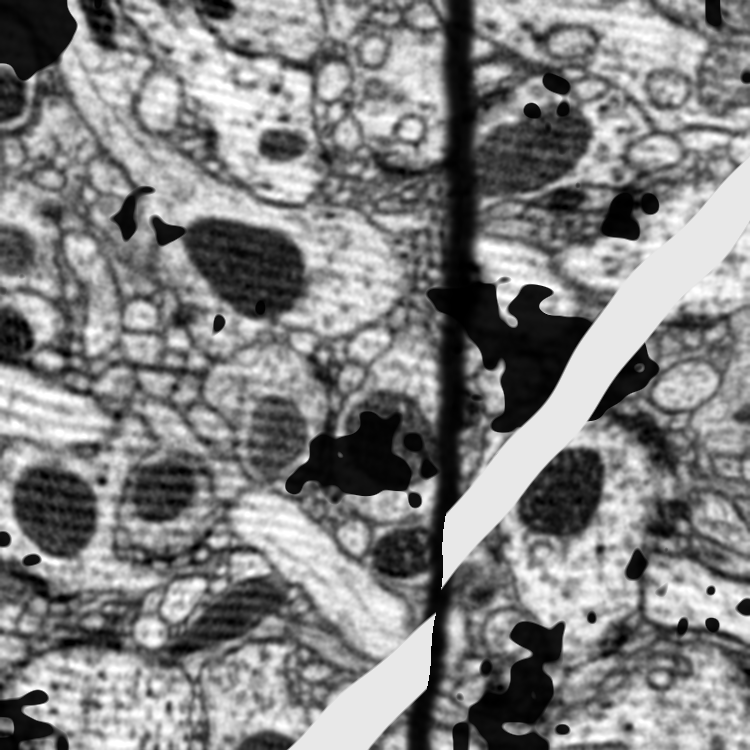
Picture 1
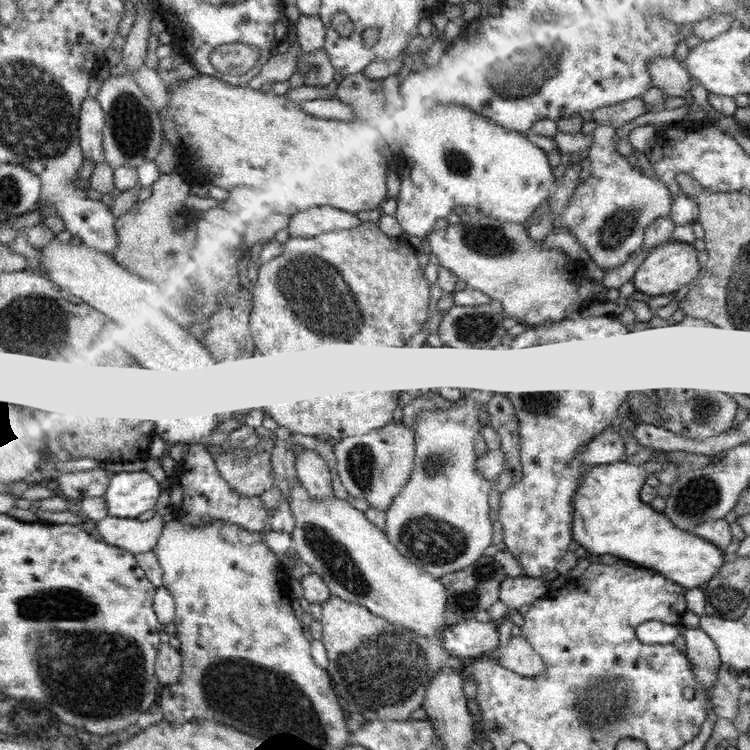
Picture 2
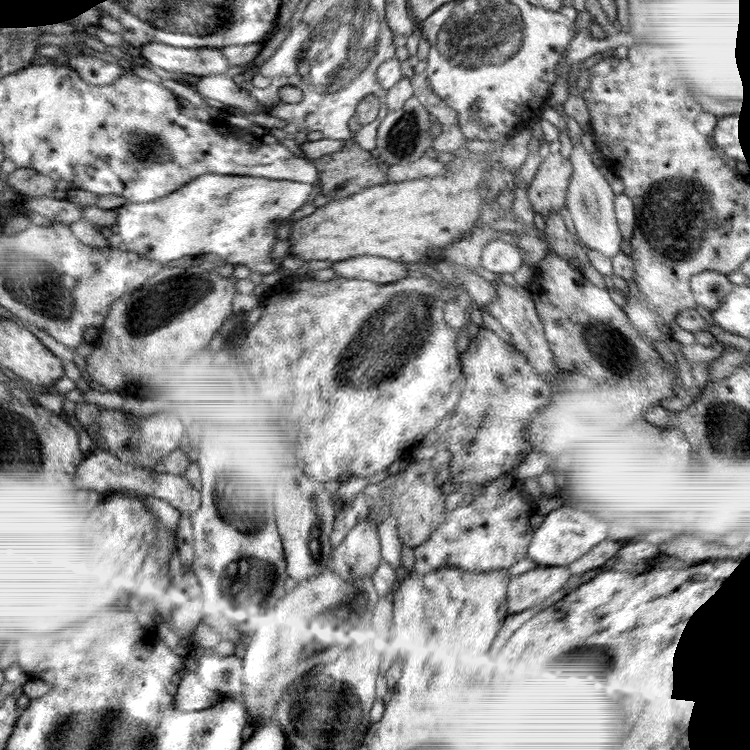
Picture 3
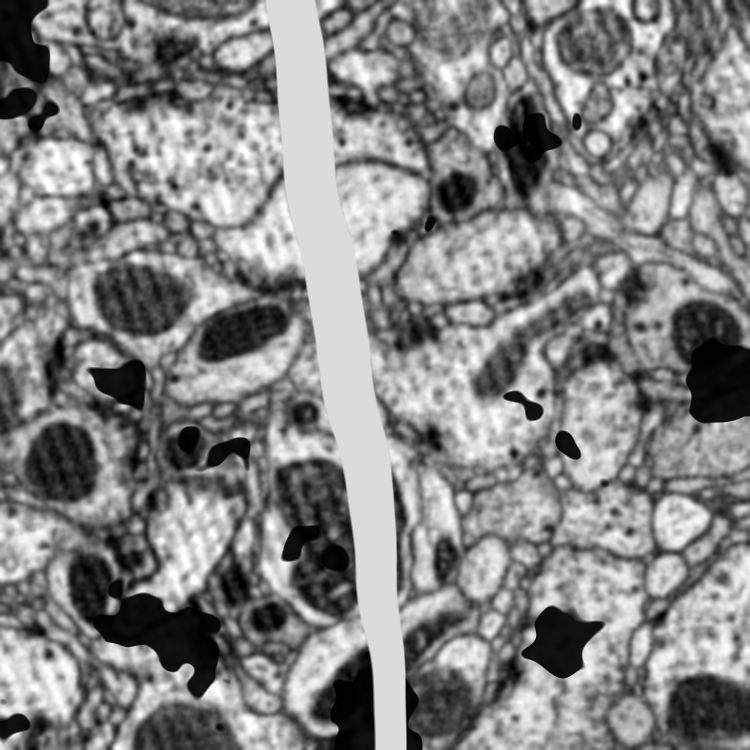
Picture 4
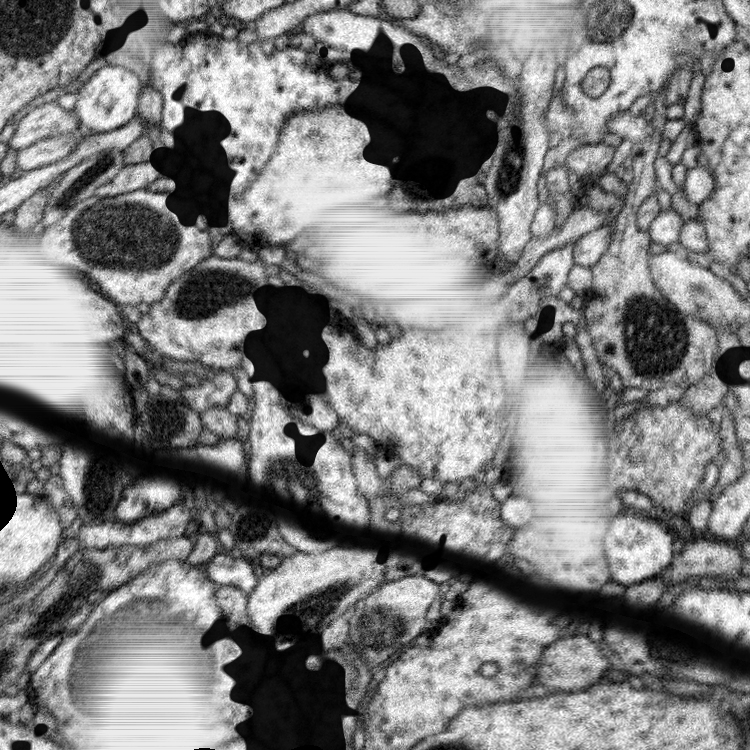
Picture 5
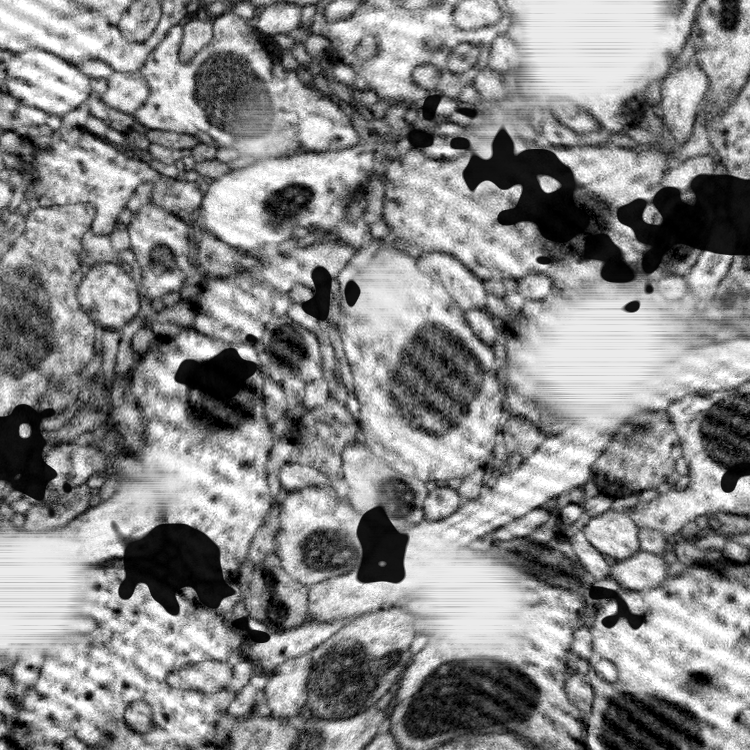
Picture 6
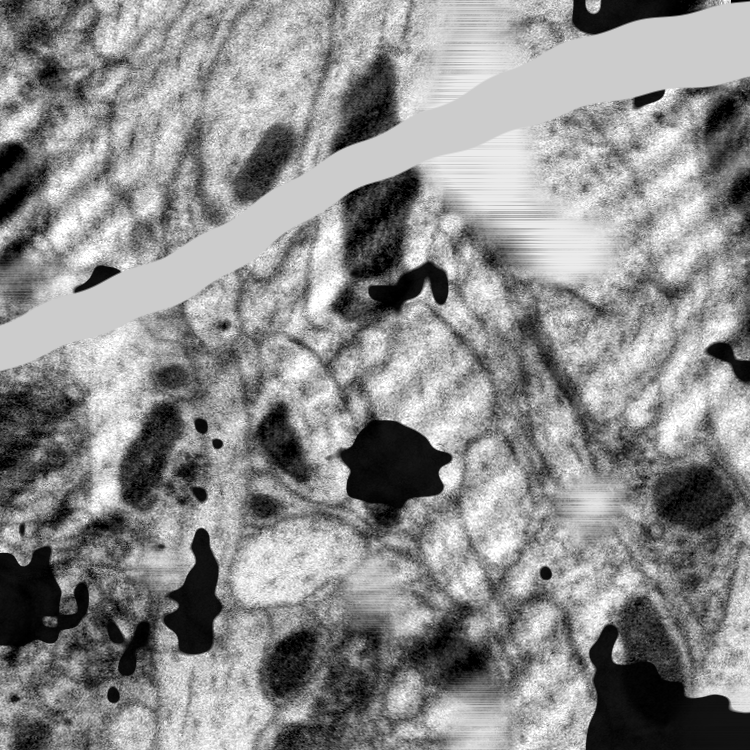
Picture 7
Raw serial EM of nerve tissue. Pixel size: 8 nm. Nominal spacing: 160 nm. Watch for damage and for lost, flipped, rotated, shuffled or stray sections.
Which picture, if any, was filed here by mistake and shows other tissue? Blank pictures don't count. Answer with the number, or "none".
7

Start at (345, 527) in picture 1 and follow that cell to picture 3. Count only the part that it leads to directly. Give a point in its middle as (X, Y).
(359, 554)

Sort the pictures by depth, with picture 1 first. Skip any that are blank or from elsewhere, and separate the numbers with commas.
1, 6, 2, 3, 4, 5

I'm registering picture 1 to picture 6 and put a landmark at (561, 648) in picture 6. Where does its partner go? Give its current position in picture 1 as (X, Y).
(209, 715)

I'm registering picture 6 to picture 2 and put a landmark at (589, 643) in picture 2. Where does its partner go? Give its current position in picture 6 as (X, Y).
(151, 642)

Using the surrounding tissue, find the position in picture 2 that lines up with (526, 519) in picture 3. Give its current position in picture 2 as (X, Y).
(168, 479)

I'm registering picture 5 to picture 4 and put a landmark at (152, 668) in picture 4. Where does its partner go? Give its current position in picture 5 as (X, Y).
(131, 562)

